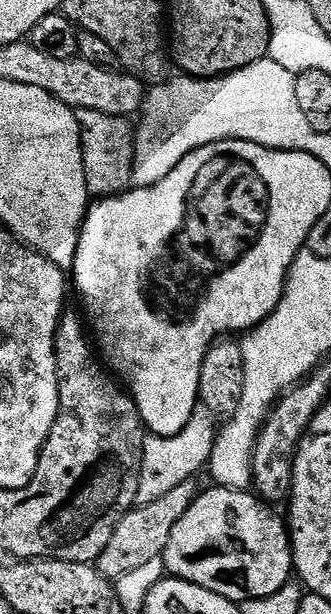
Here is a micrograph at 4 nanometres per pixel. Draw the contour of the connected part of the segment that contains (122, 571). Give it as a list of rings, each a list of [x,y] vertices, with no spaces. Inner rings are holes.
[[[196,480],[179,483],[167,495],[159,495],[150,505],[138,504],[129,510],[129,514],[115,527],[115,535],[107,547],[103,547],[101,556],[95,564],[104,577],[116,579],[127,575],[127,571],[135,571],[142,563],[162,556],[167,547],[167,539],[171,539],[171,531],[175,531],[175,523],[187,515],[191,503],[199,495]]]

